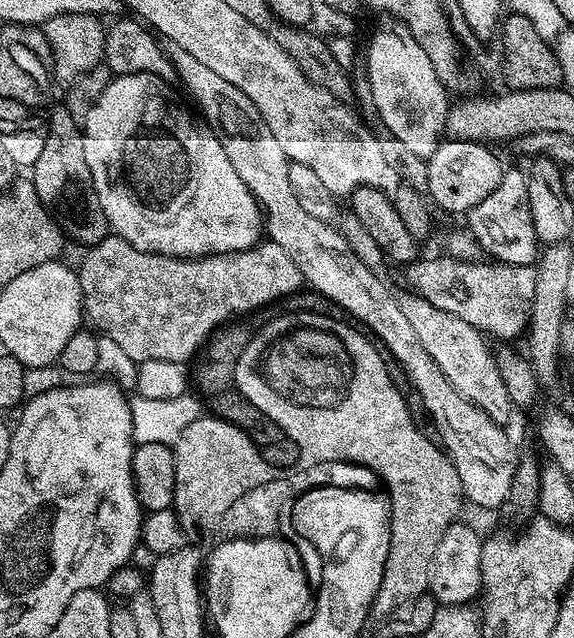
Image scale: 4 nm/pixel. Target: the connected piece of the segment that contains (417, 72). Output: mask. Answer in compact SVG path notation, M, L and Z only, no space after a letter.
M384 28L373 34L368 44L368 88L372 91L372 104L384 123L381 125L412 153L427 158L434 154L445 135L450 92L438 78L420 43L400 32Z

